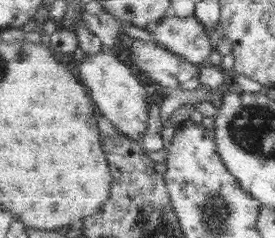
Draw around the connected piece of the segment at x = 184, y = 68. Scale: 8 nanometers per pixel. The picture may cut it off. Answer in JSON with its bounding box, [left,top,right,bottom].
[127,39,202,91]

